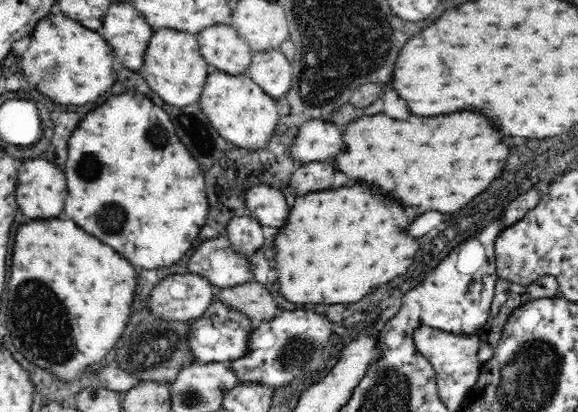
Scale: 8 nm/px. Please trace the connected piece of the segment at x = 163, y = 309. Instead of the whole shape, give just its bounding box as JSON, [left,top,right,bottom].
[151,273,214,322]

